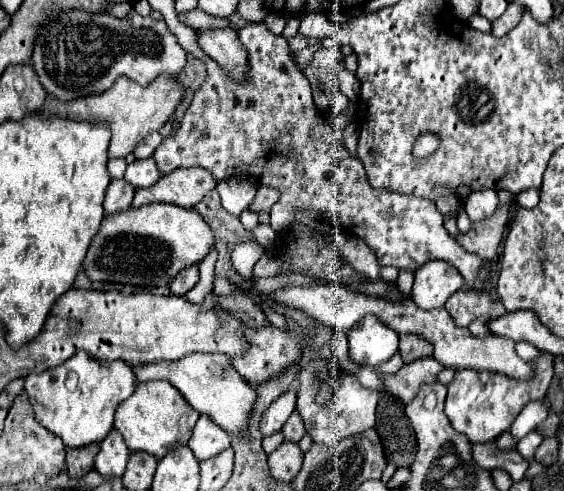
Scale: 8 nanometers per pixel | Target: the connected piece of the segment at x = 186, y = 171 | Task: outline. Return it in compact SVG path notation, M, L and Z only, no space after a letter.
M179 168L163 174L151 188L135 190L131 206L153 202L169 202L183 208L193 208L203 196L215 188L213 176L205 168Z

